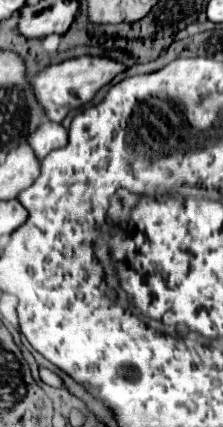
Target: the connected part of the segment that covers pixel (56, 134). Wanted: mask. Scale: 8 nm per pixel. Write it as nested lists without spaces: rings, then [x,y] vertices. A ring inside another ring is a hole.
[[[44,122],[40,124],[40,128],[36,128],[36,132],[32,132],[32,136],[28,136],[28,144],[34,150],[36,158],[40,160],[52,150],[62,148],[66,142],[68,142],[68,132],[62,124],[56,122]]]

